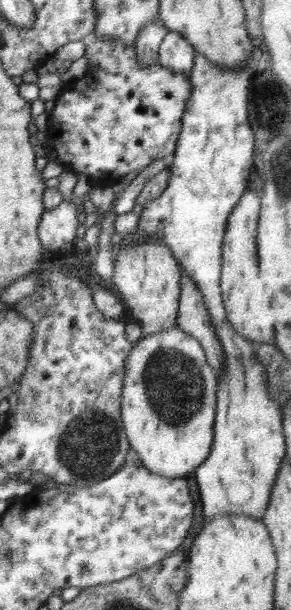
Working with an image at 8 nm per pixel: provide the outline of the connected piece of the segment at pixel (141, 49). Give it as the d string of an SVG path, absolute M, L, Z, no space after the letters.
M159 17L140 28L135 45L140 67L148 67L148 64L159 61L159 47L168 32L168 28Z

